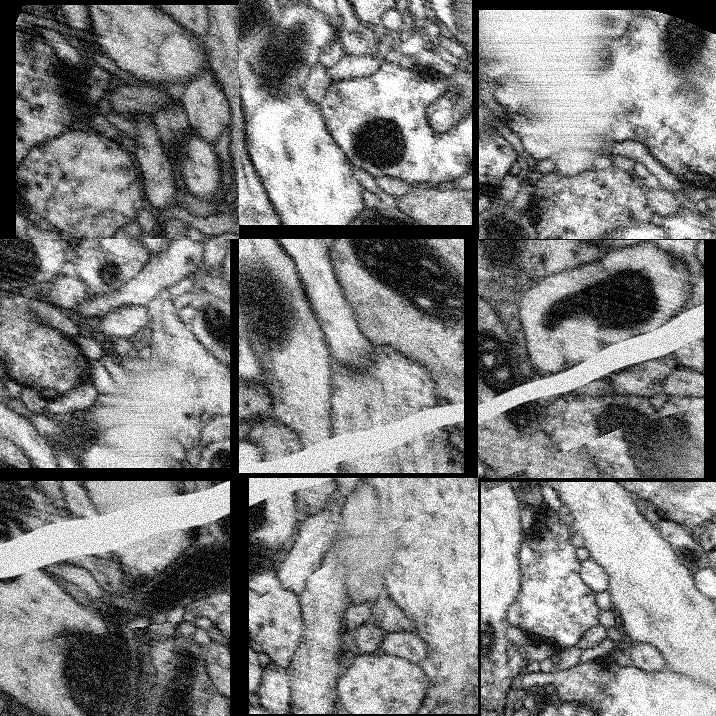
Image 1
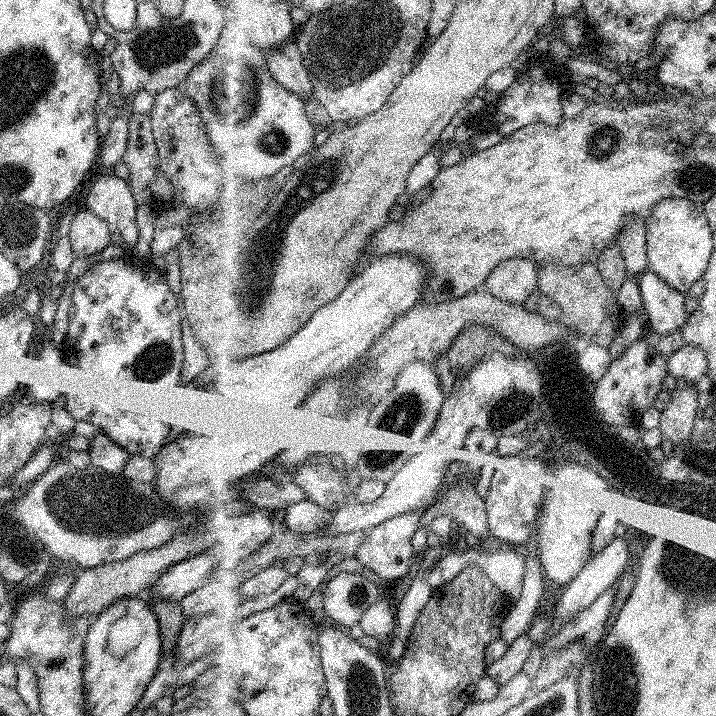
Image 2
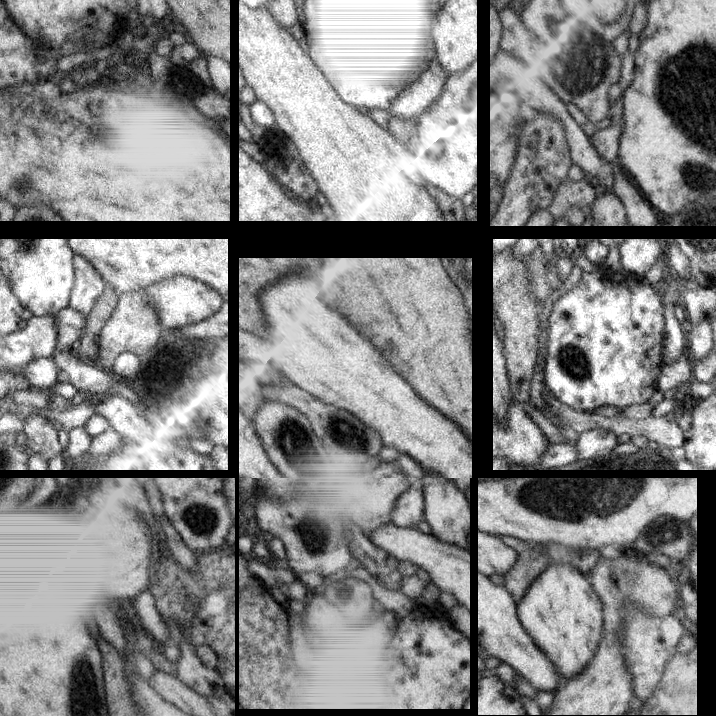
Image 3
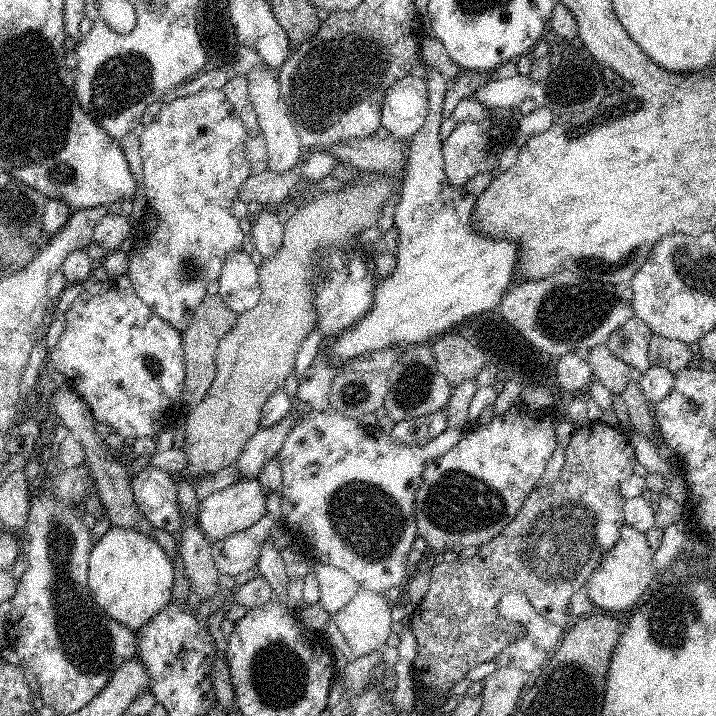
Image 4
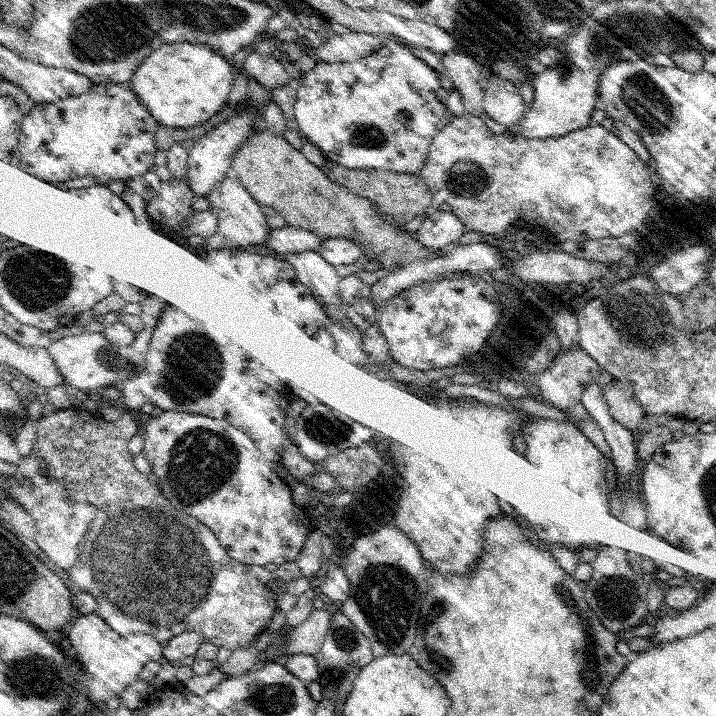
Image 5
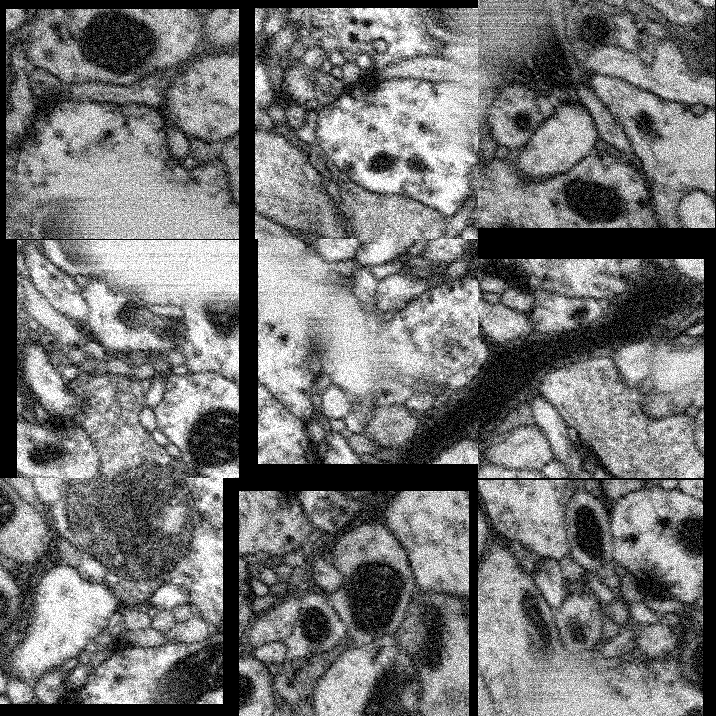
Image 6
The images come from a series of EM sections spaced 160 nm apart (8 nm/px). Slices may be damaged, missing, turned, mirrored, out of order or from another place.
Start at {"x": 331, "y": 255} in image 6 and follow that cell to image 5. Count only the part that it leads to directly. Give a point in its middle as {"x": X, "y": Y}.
{"x": 285, "y": 240}

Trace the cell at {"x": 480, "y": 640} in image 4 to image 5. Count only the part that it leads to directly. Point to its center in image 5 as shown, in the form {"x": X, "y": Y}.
{"x": 153, "y": 571}

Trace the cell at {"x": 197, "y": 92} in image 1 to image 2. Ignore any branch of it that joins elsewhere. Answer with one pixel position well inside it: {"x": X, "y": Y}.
{"x": 193, "y": 573}

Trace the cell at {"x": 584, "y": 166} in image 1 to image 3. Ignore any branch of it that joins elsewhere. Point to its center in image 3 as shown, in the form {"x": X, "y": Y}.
{"x": 609, "y": 216}

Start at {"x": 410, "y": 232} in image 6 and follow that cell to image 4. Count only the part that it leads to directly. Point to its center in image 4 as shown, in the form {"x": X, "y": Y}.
{"x": 201, "y": 340}

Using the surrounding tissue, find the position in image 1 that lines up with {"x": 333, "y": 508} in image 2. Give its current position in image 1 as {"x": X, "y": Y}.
{"x": 193, "y": 267}

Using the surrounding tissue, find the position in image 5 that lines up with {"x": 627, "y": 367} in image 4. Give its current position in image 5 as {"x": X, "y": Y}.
{"x": 324, "y": 641}

